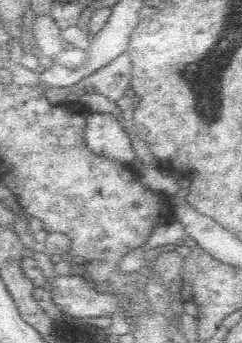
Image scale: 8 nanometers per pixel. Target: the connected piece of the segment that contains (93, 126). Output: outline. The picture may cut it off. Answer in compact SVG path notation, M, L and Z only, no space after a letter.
M117 112L92 113L87 122L84 140L94 153L118 159L129 166L137 164L127 129Z

